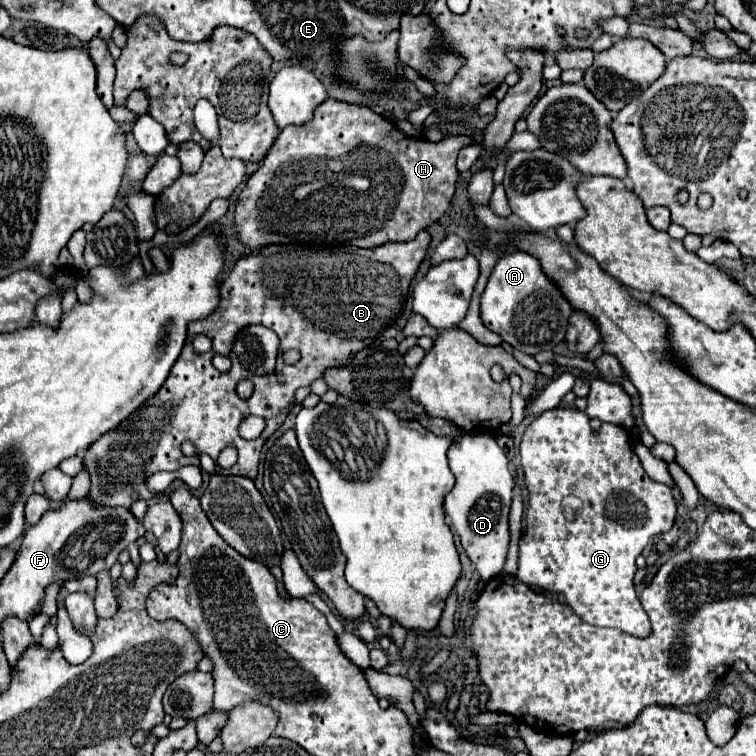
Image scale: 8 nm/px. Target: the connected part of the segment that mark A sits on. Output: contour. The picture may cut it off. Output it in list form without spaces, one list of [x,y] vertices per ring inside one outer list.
[[[524,251],[506,253],[498,259],[480,299],[482,323],[490,331],[498,333],[514,349],[530,357],[540,351],[550,351],[560,341],[564,341],[570,311],[572,307],[562,297],[560,289],[556,289],[544,271],[540,271],[538,259]]]

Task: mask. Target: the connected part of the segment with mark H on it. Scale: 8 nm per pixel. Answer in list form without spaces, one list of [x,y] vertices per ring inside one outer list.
[[[326,99],[316,107],[312,121],[280,131],[260,169],[248,179],[236,205],[238,239],[250,251],[272,243],[352,245],[370,249],[388,241],[412,241],[448,209],[458,181],[456,155],[469,143],[473,139],[466,135],[446,136],[440,143],[412,139],[370,107]]]

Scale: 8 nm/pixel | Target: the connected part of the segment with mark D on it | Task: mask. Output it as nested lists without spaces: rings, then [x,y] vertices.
[[[465,433],[458,441],[452,443],[448,449],[448,461],[450,469],[456,477],[454,489],[448,493],[444,499],[445,521],[455,533],[460,535],[462,547],[466,555],[470,557],[472,563],[476,563],[476,569],[484,581],[496,577],[502,573],[504,563],[506,563],[506,553],[508,553],[508,513],[510,513],[510,503],[512,503],[512,489],[514,489],[514,477],[508,469],[508,459],[502,447],[496,442],[492,433]]]

